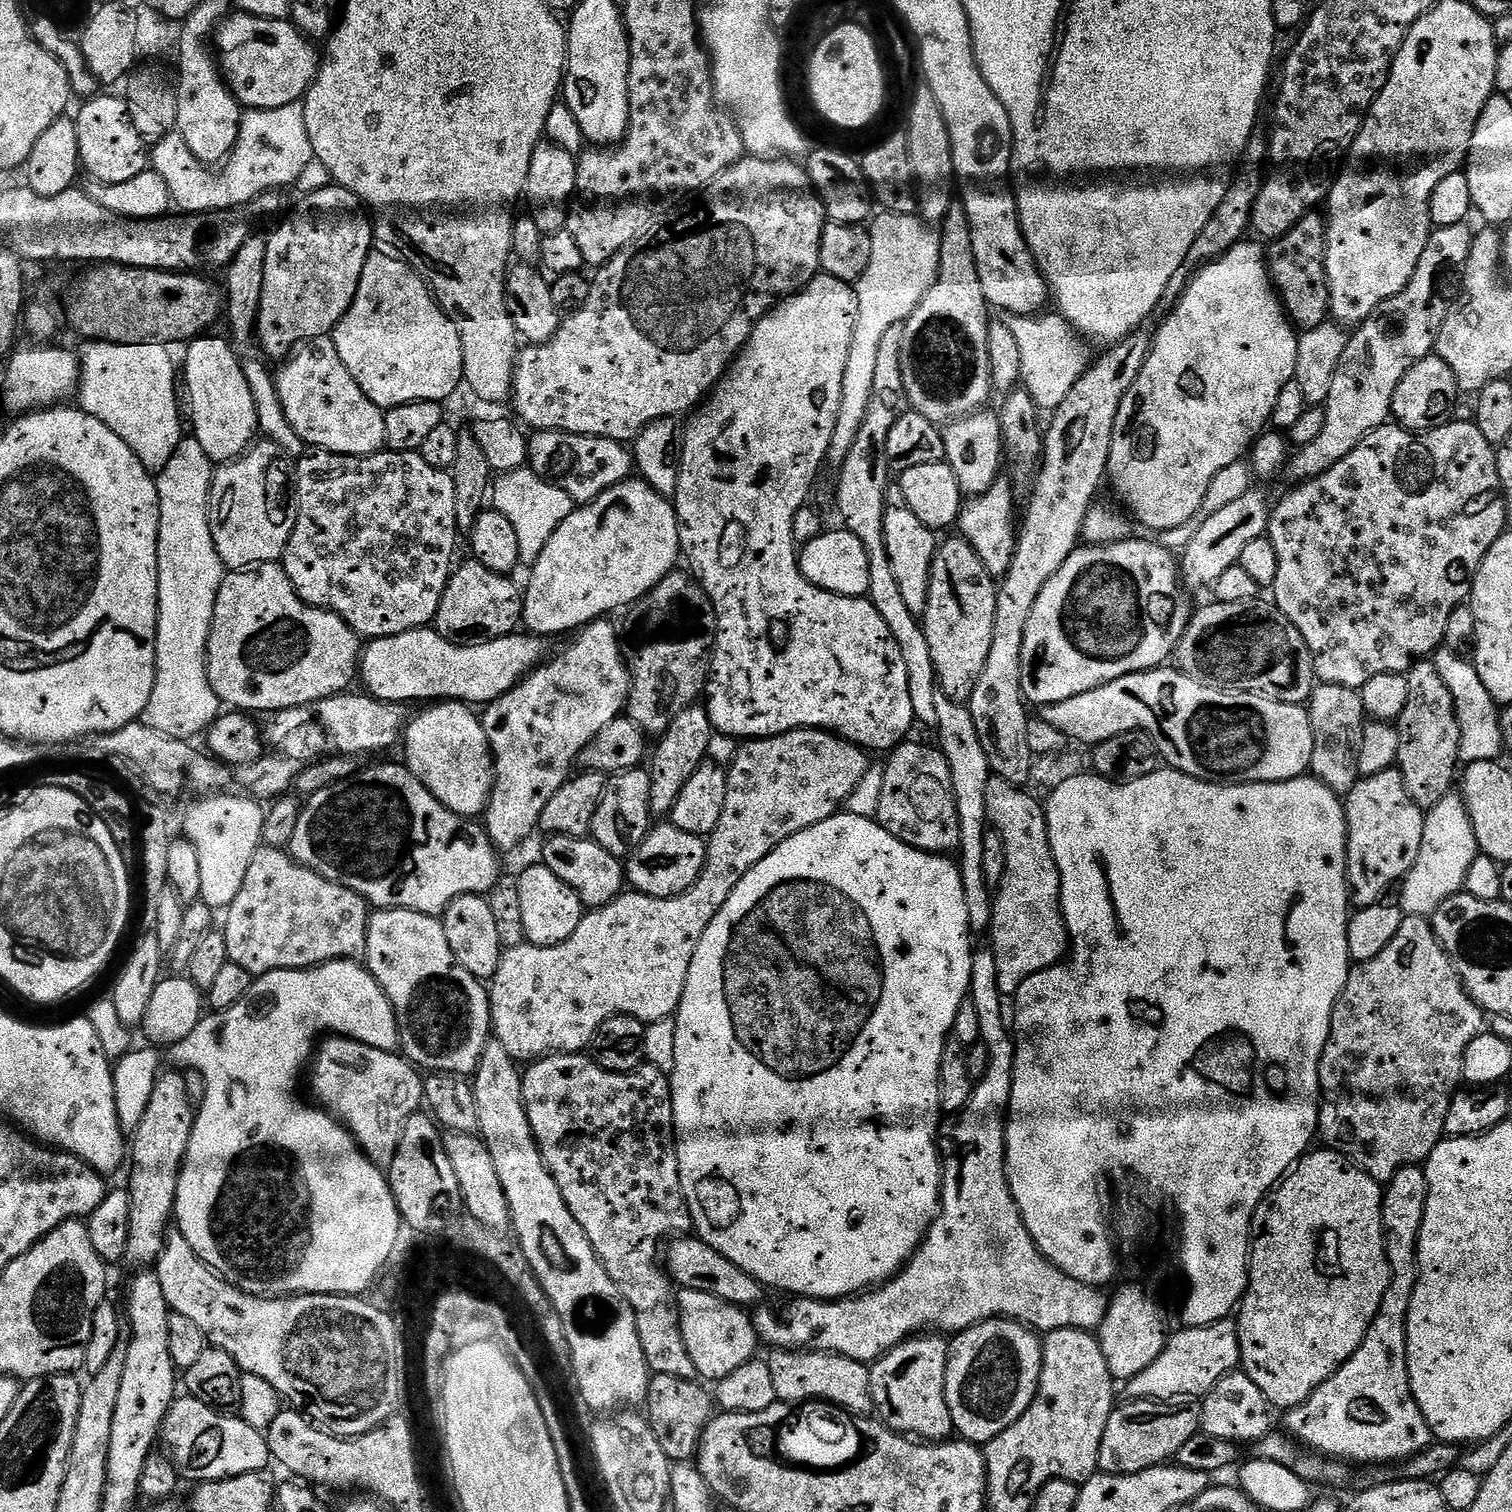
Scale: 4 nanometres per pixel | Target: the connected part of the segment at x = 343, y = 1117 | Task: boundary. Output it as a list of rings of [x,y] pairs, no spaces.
[[[337,1035],[325,1040],[328,1041],[321,1048],[319,1045],[310,1068],[315,1103],[352,1133],[364,1155],[377,1168],[388,1170],[408,1119],[419,1113],[424,1104],[421,1073],[396,1052],[383,1052]]]

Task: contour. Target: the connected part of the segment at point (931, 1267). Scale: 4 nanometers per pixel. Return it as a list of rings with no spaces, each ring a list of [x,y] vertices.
[[[977,947],[972,953],[972,969],[970,970],[972,987],[970,998],[974,1002],[974,1010],[978,1014],[978,1030],[980,1031],[980,1043],[986,1046],[988,1061],[986,1062],[986,1074],[981,1080],[975,1081],[972,1089],[972,1097],[968,1107],[959,1113],[949,1122],[941,1123],[939,1135],[942,1137],[942,1187],[940,1190],[941,1209],[936,1213],[936,1219],[932,1221],[928,1232],[924,1236],[924,1241],[917,1248],[911,1260],[904,1265],[902,1271],[895,1278],[863,1293],[843,1300],[810,1300],[807,1298],[789,1299],[789,1304],[780,1304],[776,1312],[772,1308],[760,1306],[751,1313],[750,1323],[756,1331],[759,1343],[773,1344],[771,1347],[776,1350],[807,1350],[809,1352],[834,1352],[838,1356],[845,1356],[851,1360],[861,1362],[875,1362],[884,1356],[891,1348],[897,1348],[904,1340],[907,1340],[925,1330],[935,1330],[940,1334],[955,1334],[964,1332],[967,1328],[972,1328],[975,1324],[981,1324],[987,1320],[1014,1320],[1018,1324],[1023,1324],[1040,1334],[1047,1334],[1059,1328],[1077,1328],[1083,1332],[1095,1333],[1104,1320],[1104,1315],[1108,1309],[1109,1297],[1103,1291],[1094,1289],[1089,1284],[1082,1284],[1070,1278],[1063,1272],[1057,1264],[1051,1264],[1032,1240],[1032,1235],[1026,1230],[1024,1219],[1020,1217],[1020,1211],[1016,1205],[1016,1199],[1012,1196],[1012,1191],[1008,1185],[1008,1173],[1004,1167],[1004,1150],[1006,1147],[1006,1109],[1012,1097],[1012,1075],[1014,1074],[1014,1058],[1016,1057],[1016,1042],[1013,1033],[1010,1031],[1010,1024],[1004,1021],[1004,1004],[1006,998],[998,990],[998,962],[994,958],[991,947]]]

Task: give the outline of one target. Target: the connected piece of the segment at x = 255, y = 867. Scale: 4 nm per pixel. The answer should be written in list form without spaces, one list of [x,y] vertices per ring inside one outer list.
[[[261,847],[246,870],[242,890],[238,898],[226,910],[228,916],[222,925],[226,938],[226,950],[231,963],[242,966],[254,978],[265,976],[274,970],[300,970],[317,968],[332,960],[356,960],[366,953],[366,934],[370,905],[367,900],[337,884],[316,876],[308,868],[301,867],[287,851]]]

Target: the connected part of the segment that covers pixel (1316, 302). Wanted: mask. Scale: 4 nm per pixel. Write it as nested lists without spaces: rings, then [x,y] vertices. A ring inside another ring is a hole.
[[[1309,211],[1300,217],[1295,225],[1283,235],[1275,237],[1267,245],[1266,259],[1268,274],[1272,278],[1272,287],[1284,305],[1289,320],[1301,333],[1321,327],[1329,319],[1328,310],[1328,279],[1324,265],[1324,233],[1326,220]]]

